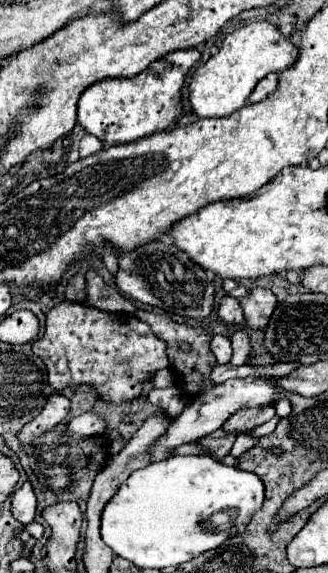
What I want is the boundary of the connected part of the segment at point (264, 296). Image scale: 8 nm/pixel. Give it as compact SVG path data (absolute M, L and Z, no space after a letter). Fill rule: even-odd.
M253 288L247 298L241 298L246 323L253 330L265 330L267 322L277 306L277 298L271 290Z

